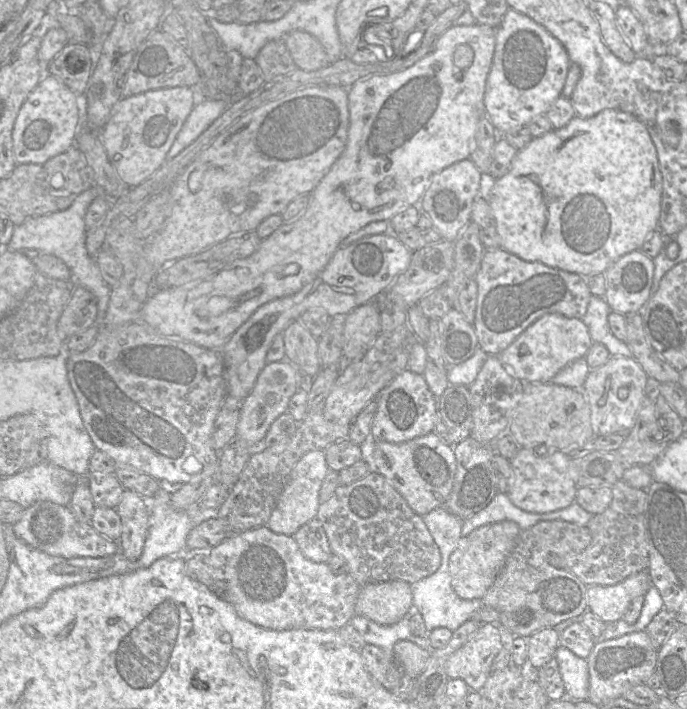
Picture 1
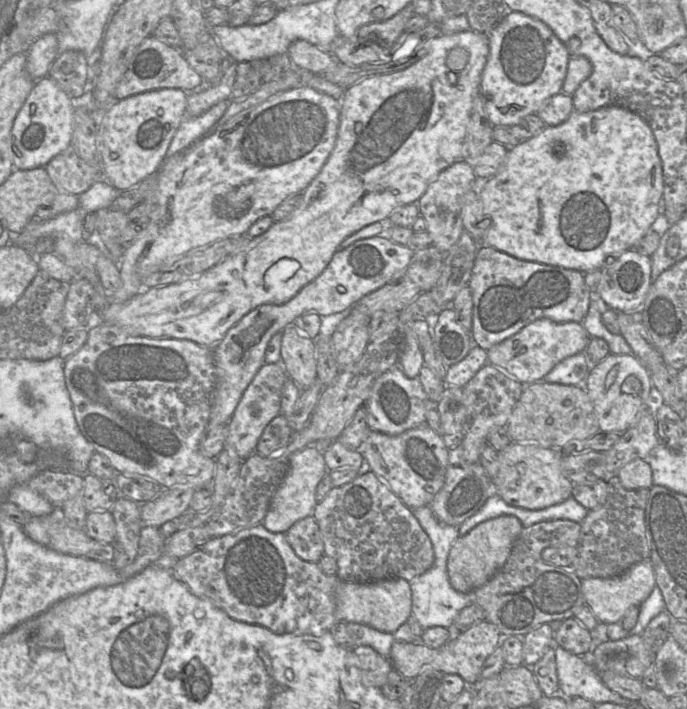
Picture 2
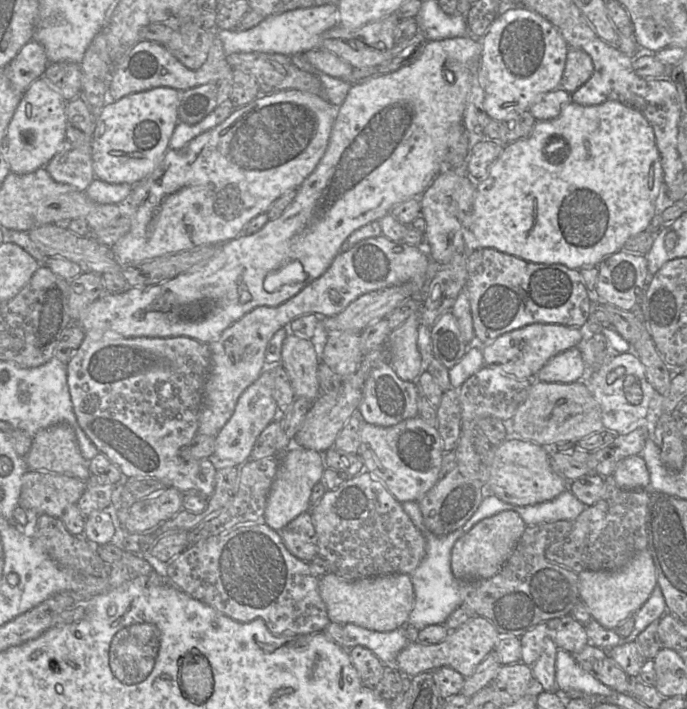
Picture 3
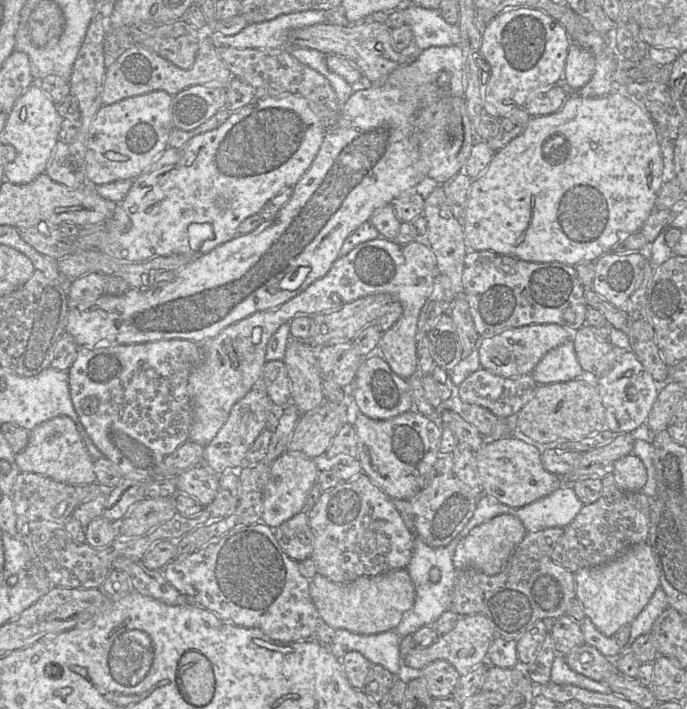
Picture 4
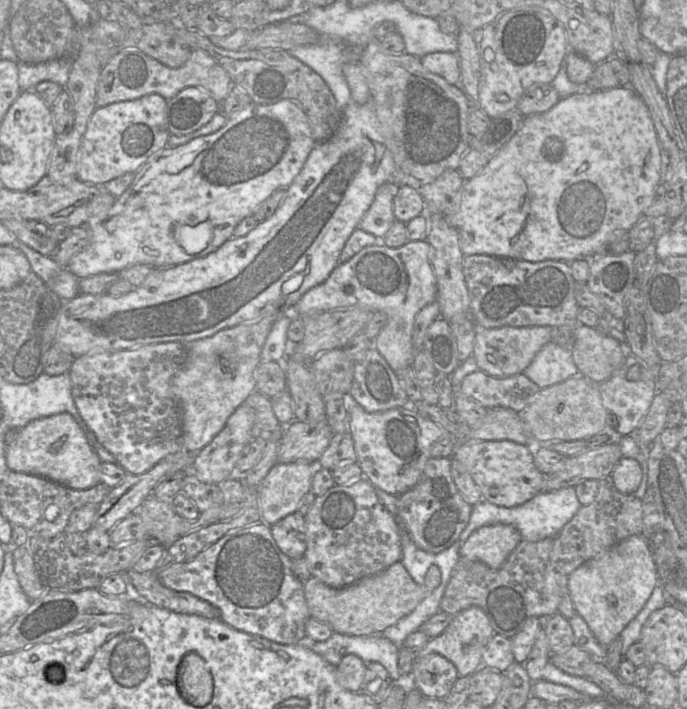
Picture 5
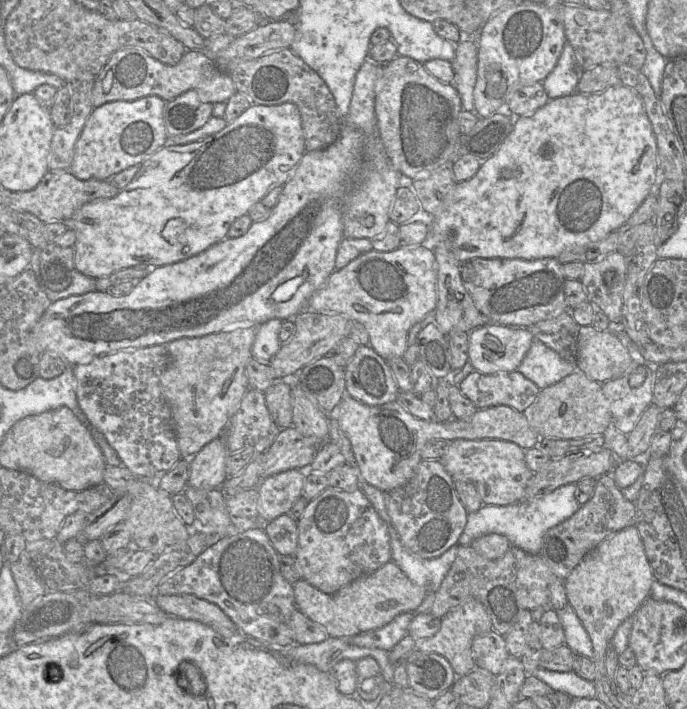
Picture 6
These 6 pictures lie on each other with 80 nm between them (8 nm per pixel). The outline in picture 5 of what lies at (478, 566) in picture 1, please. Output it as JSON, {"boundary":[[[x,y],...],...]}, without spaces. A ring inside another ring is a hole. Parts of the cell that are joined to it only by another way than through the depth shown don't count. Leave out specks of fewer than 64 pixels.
{"boundary":[[[498,523],[482,526],[462,544],[459,555],[499,569],[521,540],[520,532],[512,525]]]}

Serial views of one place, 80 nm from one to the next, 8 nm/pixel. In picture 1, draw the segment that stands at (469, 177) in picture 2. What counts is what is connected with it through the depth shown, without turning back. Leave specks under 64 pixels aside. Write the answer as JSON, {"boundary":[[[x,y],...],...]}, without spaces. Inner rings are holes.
{"boundary":[[[470,159],[456,162],[435,174],[422,195],[422,208],[442,240],[455,242],[470,222],[474,200],[480,195],[481,172]]]}

